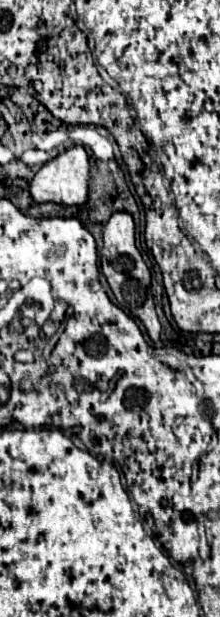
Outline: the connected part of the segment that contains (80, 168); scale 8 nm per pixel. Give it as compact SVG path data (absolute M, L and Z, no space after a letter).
M71 147L45 163L31 181L37 203L51 199L61 205L83 205L89 199L89 157L83 147Z

